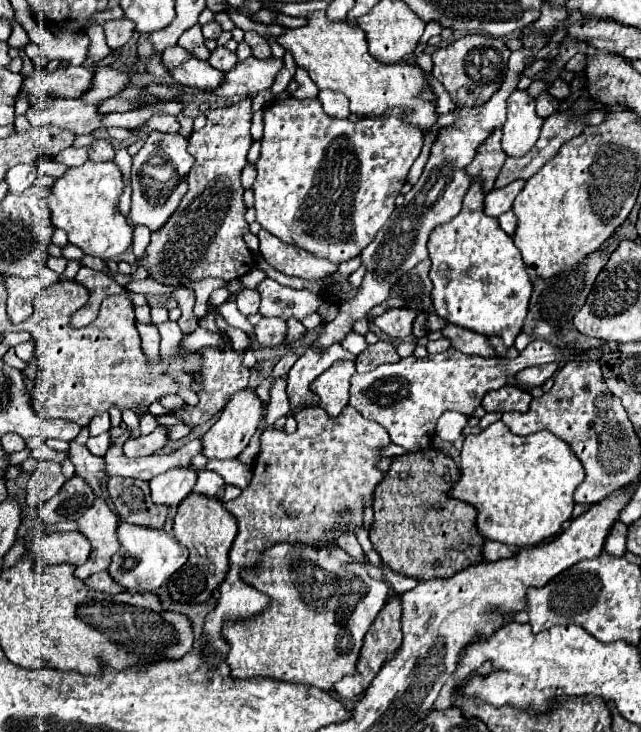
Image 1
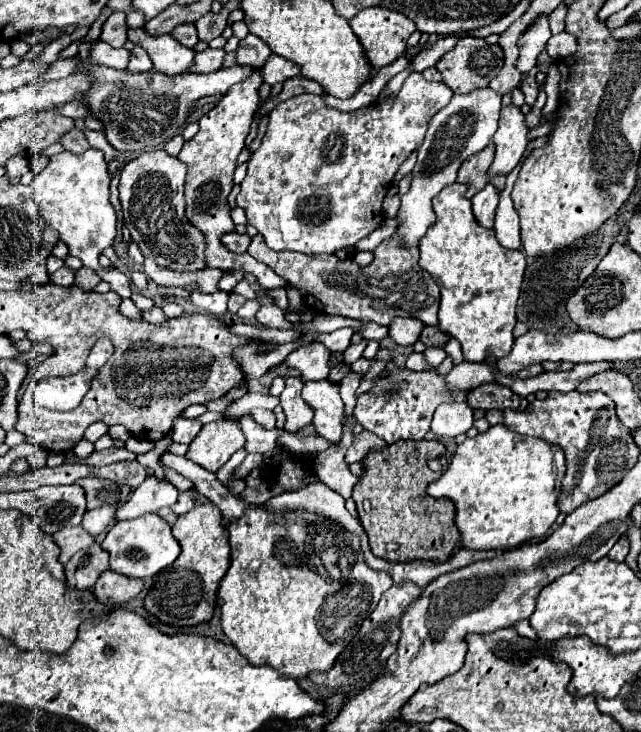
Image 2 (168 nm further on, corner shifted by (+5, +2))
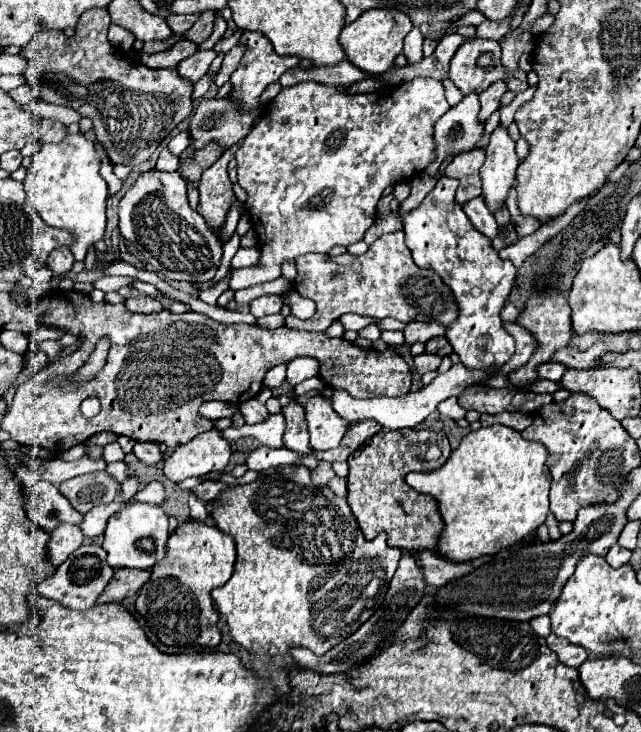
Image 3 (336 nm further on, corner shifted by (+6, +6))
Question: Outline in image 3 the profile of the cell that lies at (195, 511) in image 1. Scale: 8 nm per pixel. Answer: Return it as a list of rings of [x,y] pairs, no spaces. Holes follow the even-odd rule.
[[[186,520],[180,524],[168,540],[168,556],[152,568],[152,576],[148,584],[138,594],[136,610],[146,618],[150,630],[160,638],[162,644],[168,646],[218,646],[220,644],[220,630],[218,630],[218,612],[214,610],[214,602],[210,592],[218,586],[224,586],[232,576],[232,566],[236,560],[236,546],[232,536],[220,532],[216,526],[210,526],[200,520]]]

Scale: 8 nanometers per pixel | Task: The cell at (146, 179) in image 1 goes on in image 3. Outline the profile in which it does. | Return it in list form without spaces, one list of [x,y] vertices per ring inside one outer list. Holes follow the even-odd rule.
[[[146,170],[128,188],[118,206],[120,234],[132,242],[150,270],[170,280],[212,280],[222,258],[218,236],[208,230],[206,220],[188,206],[186,182],[178,172]]]

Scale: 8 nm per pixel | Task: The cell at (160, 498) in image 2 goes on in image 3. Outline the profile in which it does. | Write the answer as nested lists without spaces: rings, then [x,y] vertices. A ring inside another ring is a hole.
[[[128,500],[128,502],[110,502],[110,504],[102,504],[102,506],[96,506],[92,508],[88,514],[84,514],[84,520],[80,524],[84,536],[88,538],[94,538],[98,534],[104,532],[110,516],[114,516],[116,512],[124,510],[128,504],[134,504],[136,500]]]

